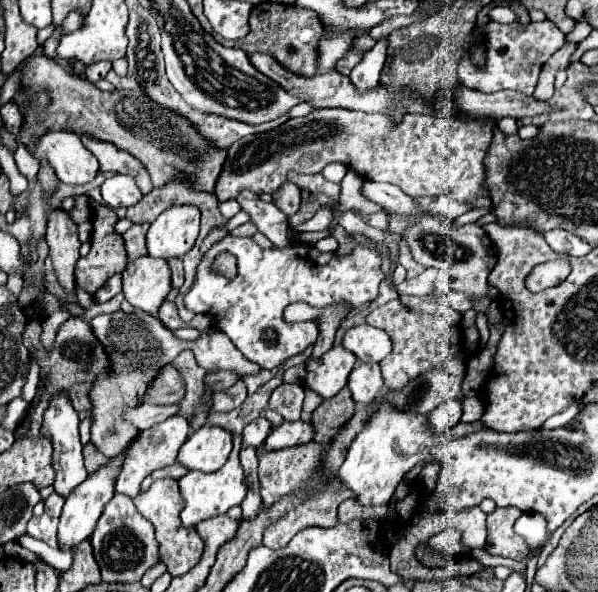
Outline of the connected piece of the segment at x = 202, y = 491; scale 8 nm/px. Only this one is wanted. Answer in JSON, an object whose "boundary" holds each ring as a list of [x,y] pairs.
{"boundary":[[[238,447],[230,453],[228,461],[224,463],[222,469],[214,471],[214,473],[202,473],[202,471],[188,471],[180,481],[180,493],[186,501],[186,507],[180,513],[182,525],[184,527],[194,527],[204,519],[216,517],[216,515],[224,515],[230,507],[240,505],[246,497],[246,485],[244,485],[244,471],[238,459]]]}

